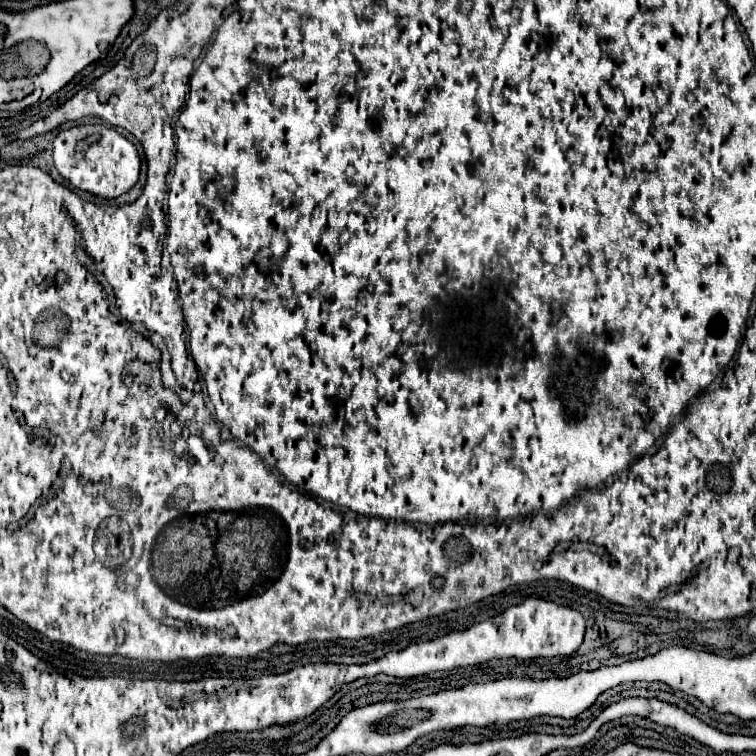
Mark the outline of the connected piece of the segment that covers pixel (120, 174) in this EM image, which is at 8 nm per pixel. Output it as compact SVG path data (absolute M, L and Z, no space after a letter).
M81 125L59 131L53 141L53 165L71 185L103 199L115 199L129 191L137 183L141 171L135 145L115 129L103 125Z

